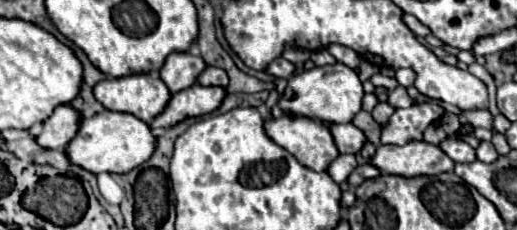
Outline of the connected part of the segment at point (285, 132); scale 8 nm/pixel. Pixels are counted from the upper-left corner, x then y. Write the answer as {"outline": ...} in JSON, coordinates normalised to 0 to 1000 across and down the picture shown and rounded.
{"outline":[[[545,491],[542,509],[518,509],[511,526],[511,570],[534,630],[553,648],[588,726],[600,726],[607,743],[631,743],[634,717],[658,674],[650,630],[646,630],[646,604],[638,587],[638,561],[627,552],[619,526],[607,526],[607,517],[596,517],[596,509],[573,509],[573,500],[561,500],[561,491]]]}

